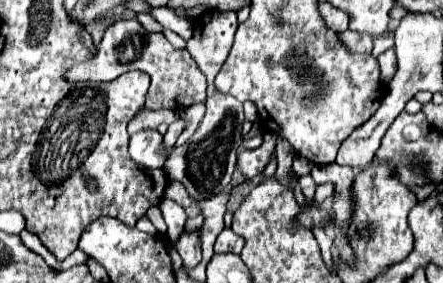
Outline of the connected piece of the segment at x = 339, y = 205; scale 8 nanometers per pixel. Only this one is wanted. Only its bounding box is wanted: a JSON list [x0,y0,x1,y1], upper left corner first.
[312,163,356,265]

